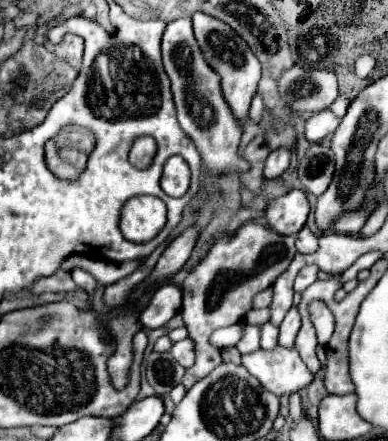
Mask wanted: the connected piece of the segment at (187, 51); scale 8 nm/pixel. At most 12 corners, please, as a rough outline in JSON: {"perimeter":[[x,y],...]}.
{"perimeter":[[190,18],[166,26],[178,122],[212,176],[246,172],[242,128]]}

